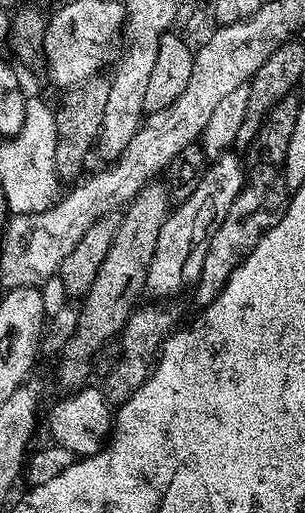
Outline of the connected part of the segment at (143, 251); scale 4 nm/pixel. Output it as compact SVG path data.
M151 181L121 212L120 229L112 240L112 249L96 273L96 281L87 289L79 306L79 324L60 354L58 383L66 389L81 389L91 382L94 355L106 342L121 336L128 317L139 306L146 291L152 253L156 253L156 237L172 210L170 192L162 181Z

